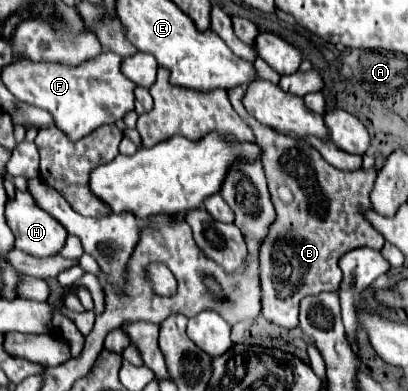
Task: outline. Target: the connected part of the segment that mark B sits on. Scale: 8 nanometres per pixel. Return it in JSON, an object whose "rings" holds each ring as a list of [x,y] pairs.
{"rings":[[[242,88],[228,90],[234,110],[248,122],[256,142],[262,144],[262,164],[266,170],[268,190],[276,208],[276,222],[260,246],[262,278],[262,314],[268,322],[292,330],[298,326],[298,304],[308,294],[340,290],[338,260],[360,246],[382,248],[384,238],[364,220],[362,210],[370,208],[370,190],[378,170],[338,170],[330,166],[316,148],[302,140],[272,132],[256,122],[242,106]]]}

